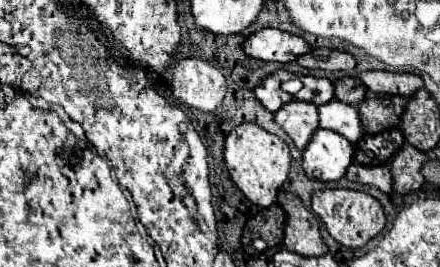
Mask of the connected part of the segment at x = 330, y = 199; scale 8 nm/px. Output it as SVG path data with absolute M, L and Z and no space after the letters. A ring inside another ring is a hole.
M326 189L326 191L316 191L312 195L312 209L324 221L328 233L340 245L344 245L348 249L364 247L386 225L386 217L384 217L382 205L372 195L368 195L364 191L354 191L354 189Z

